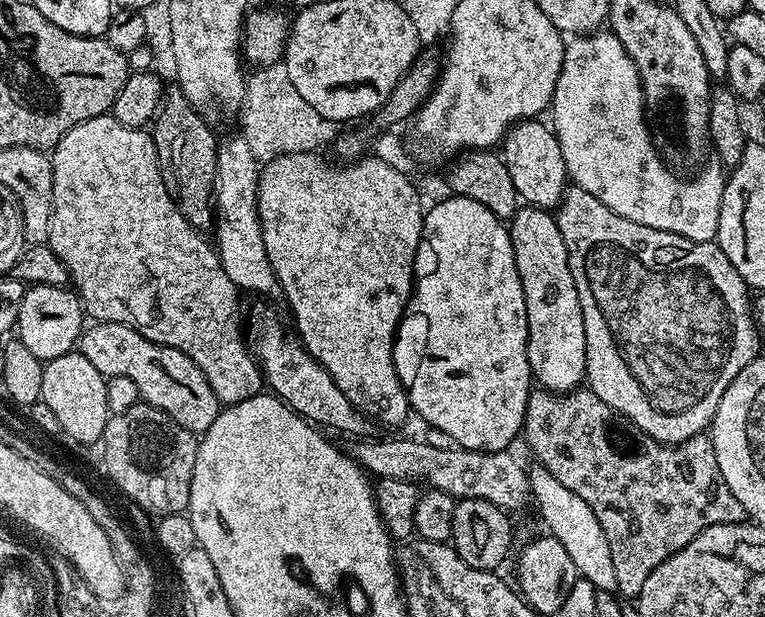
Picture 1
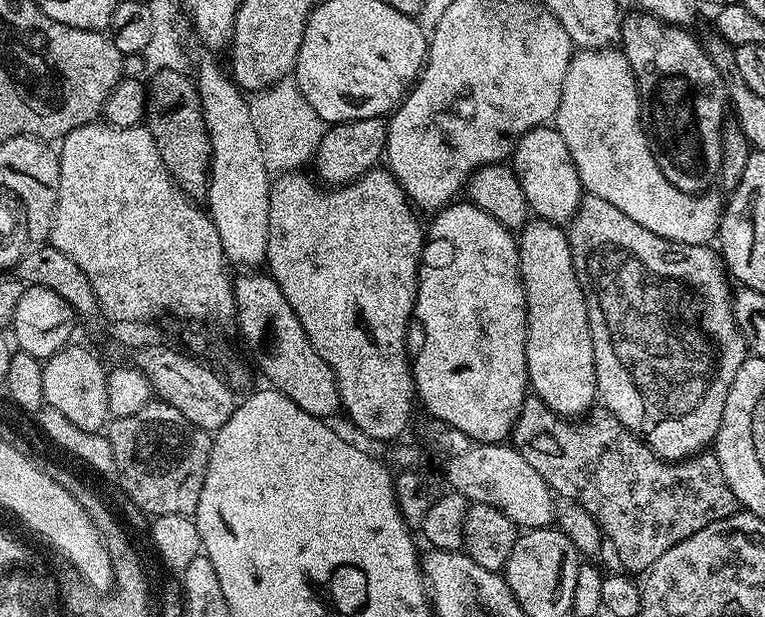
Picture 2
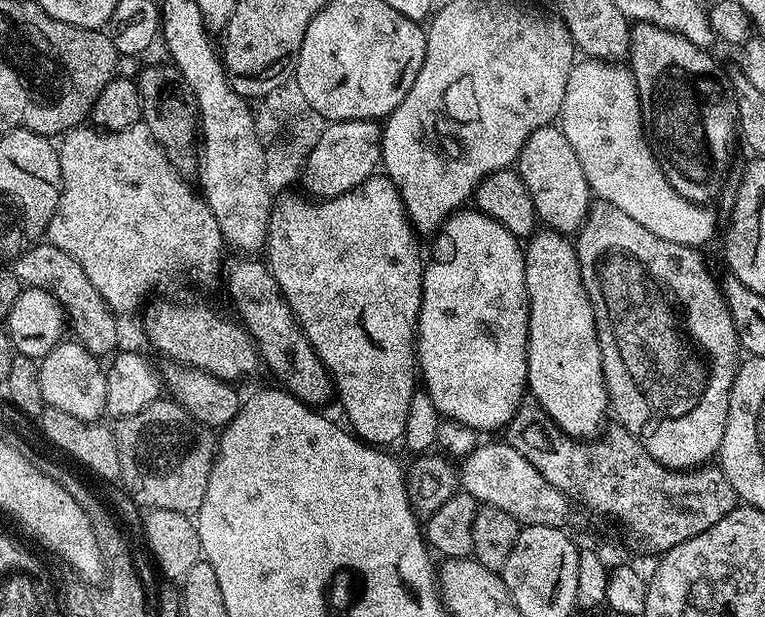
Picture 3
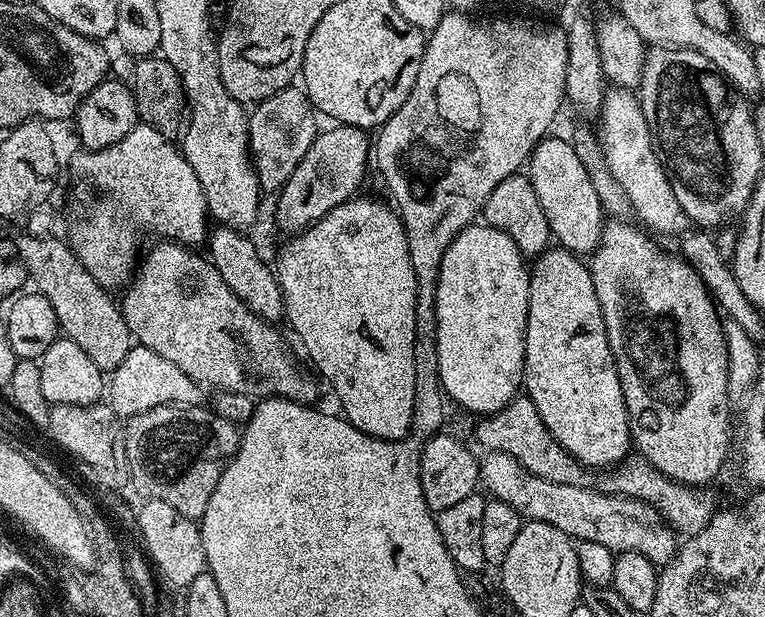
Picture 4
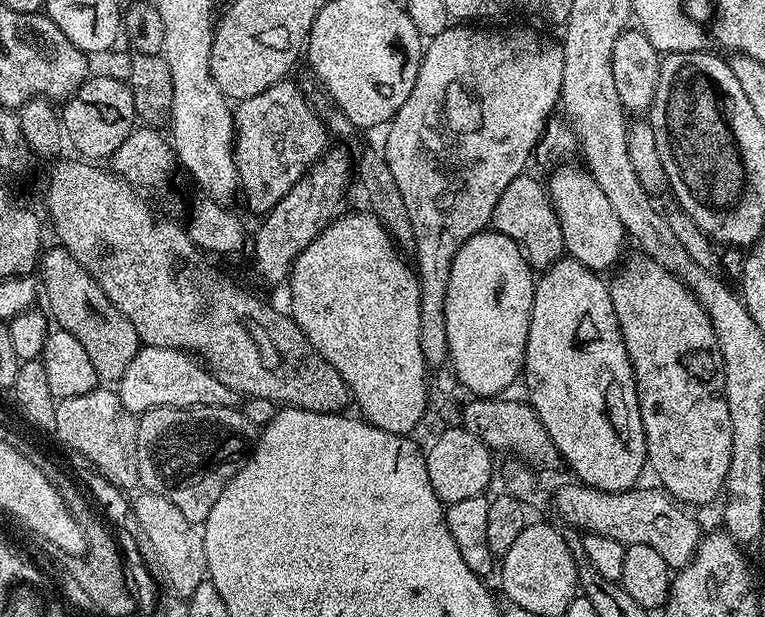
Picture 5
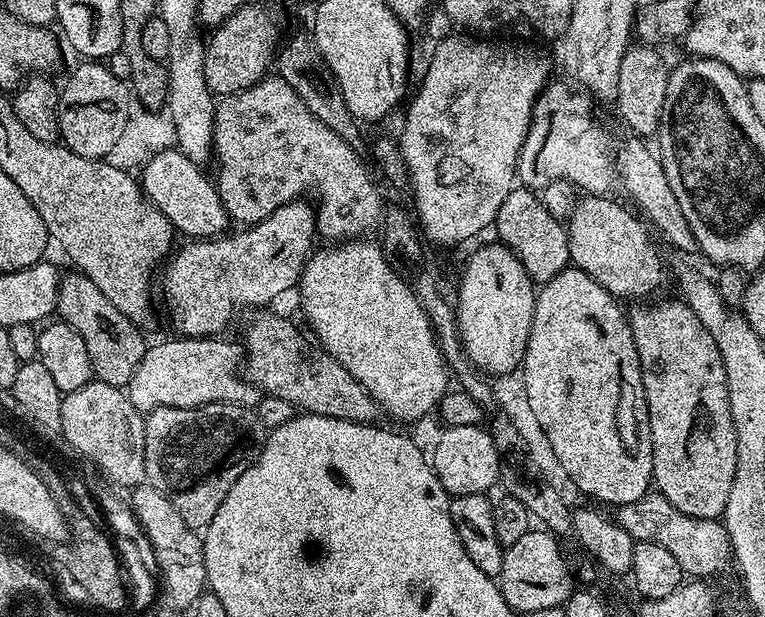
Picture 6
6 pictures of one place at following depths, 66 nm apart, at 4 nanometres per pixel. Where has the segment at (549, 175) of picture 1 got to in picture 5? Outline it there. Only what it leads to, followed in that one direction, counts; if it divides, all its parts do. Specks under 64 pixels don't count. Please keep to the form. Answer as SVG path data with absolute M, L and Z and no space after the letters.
M580 166L560 168L546 180L546 187L558 218L558 226L562 226L565 253L597 274L604 274L607 268L616 262L618 264L618 256L623 252L626 241L624 226L591 174Z

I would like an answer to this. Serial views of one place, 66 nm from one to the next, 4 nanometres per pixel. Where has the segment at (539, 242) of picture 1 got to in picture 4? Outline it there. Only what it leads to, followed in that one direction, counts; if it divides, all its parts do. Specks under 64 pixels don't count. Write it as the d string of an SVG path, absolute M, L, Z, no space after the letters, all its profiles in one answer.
M550 246L535 257L528 281L530 302L528 325L524 335L523 391L534 402L542 422L546 422L546 430L550 430L553 438L578 463L588 470L611 469L629 459L630 449L633 447L632 431L628 421L626 398L622 394L622 382L618 378L610 342L606 338L602 306L598 306L598 294L594 294L594 282L588 265L577 253L568 252L559 246Z

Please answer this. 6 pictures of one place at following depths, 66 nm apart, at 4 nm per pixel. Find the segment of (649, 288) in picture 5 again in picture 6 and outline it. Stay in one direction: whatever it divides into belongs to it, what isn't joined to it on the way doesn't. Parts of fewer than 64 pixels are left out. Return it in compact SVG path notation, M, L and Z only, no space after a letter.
M683 299L676 300L660 300L657 304L654 302L637 303L633 312L627 313L628 324L632 327L634 334L634 346L638 350L638 362L642 366L642 382L644 383L644 393L646 394L646 402L648 403L648 417L650 418L650 438L652 439L652 482L655 491L665 496L674 506L678 506L678 510L682 510L682 514L690 514L695 520L720 520L726 510L726 498L730 498L730 485L734 483L734 466L738 458L738 450L736 449L736 435L734 434L734 422L730 418L730 402L728 401L728 387L726 386L726 366L722 362L722 354L718 350L718 346L714 346L714 338L710 338L710 334L706 330L706 326L702 326L702 322L698 322L698 318L694 314L694 310L690 310L690 306L685 304Z

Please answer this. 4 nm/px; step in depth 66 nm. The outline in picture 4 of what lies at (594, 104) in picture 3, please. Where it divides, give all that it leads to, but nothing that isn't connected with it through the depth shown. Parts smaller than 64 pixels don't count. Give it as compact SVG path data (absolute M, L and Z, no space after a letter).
M612 86L605 91L604 98L598 105L598 113L599 112L600 140L598 139L598 148L602 153L604 166L608 169L613 180L616 181L616 185L627 194L633 213L635 213L637 217L640 215L641 218L645 220L643 223L647 225L653 233L665 232L668 236L677 235L676 237L687 233L690 228L688 215L682 210L678 198L674 198L674 190L670 186L668 175L664 173L664 167L660 165L656 151L652 148L650 130L646 126L646 118L642 114L642 106L640 105L639 99L637 99L629 89Z

